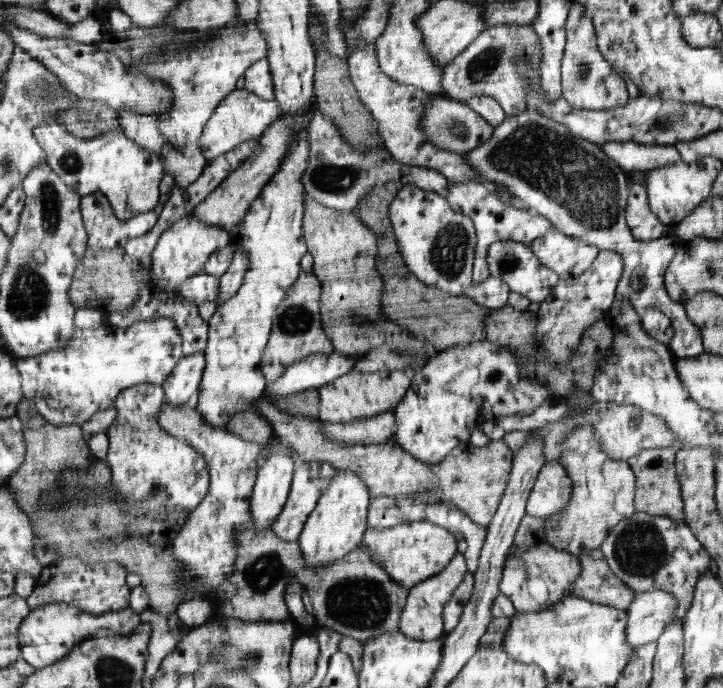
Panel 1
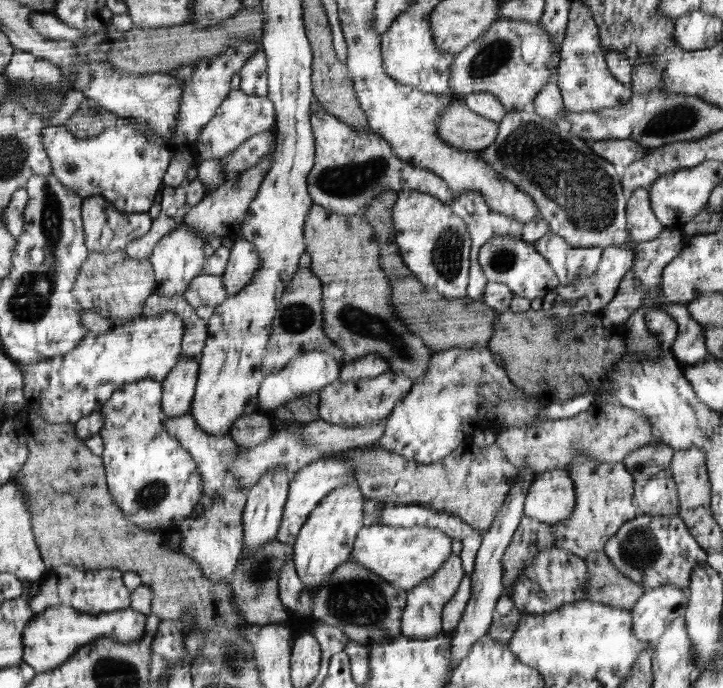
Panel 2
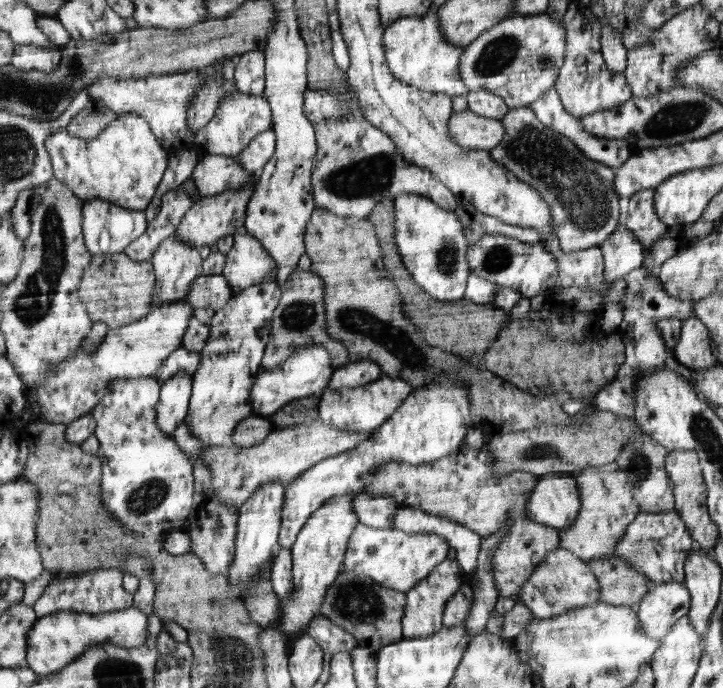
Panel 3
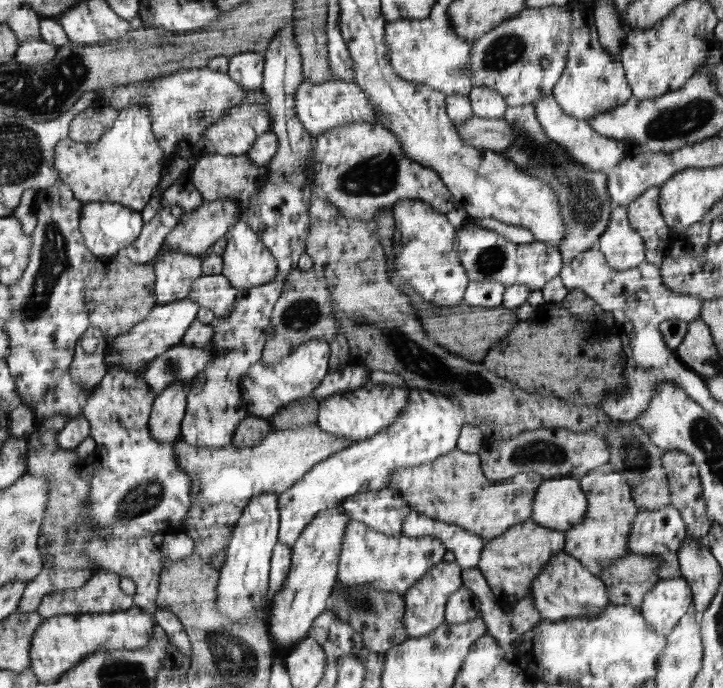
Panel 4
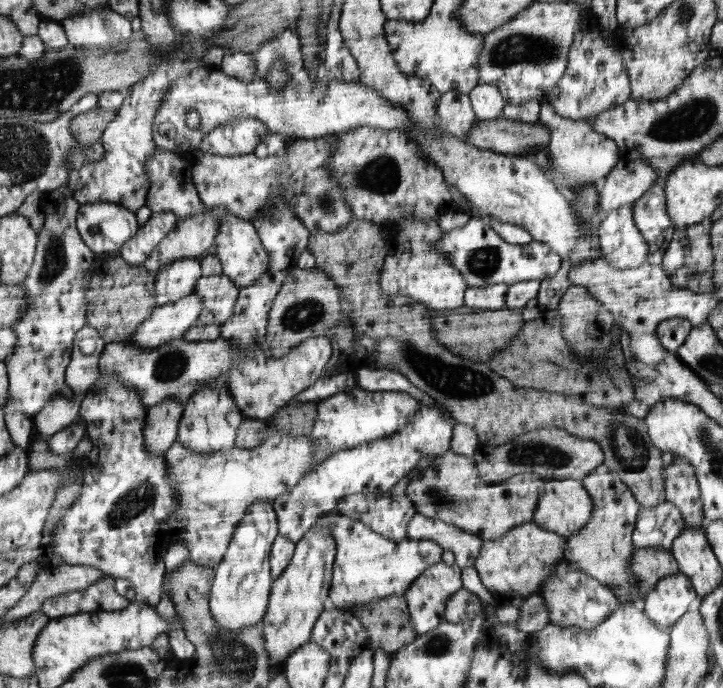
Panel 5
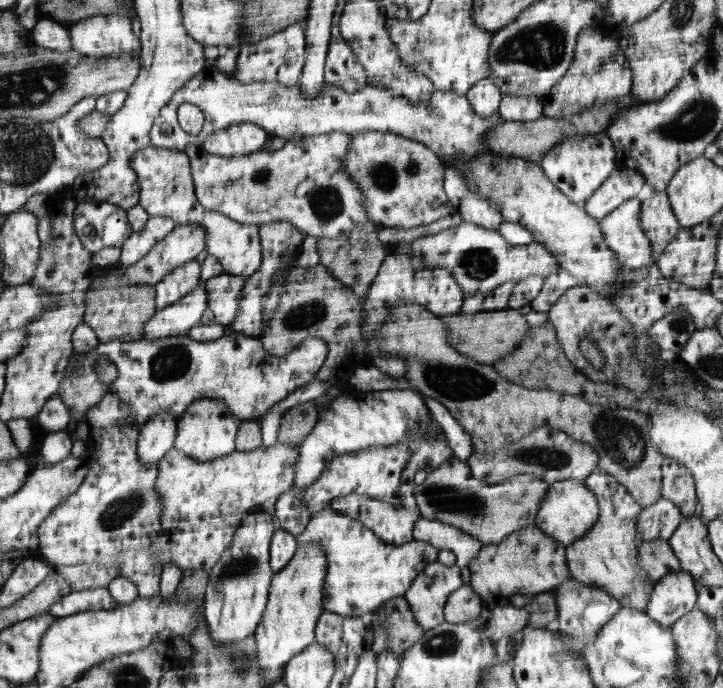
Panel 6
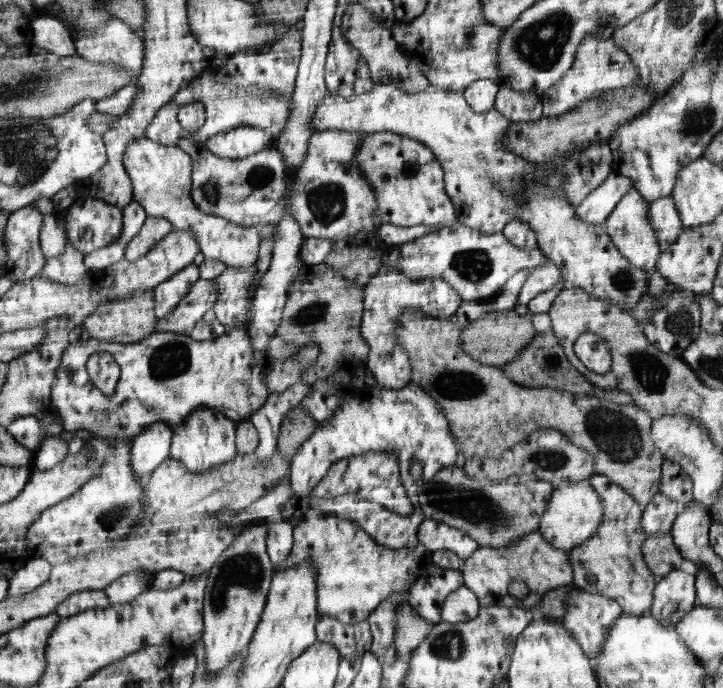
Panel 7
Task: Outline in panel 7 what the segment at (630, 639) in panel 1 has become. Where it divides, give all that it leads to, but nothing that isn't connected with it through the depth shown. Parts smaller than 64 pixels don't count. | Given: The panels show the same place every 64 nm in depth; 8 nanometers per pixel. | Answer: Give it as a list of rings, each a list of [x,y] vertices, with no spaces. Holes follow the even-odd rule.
[[[680,569],[657,579],[650,616],[661,624],[674,626],[697,604],[695,577]]]

